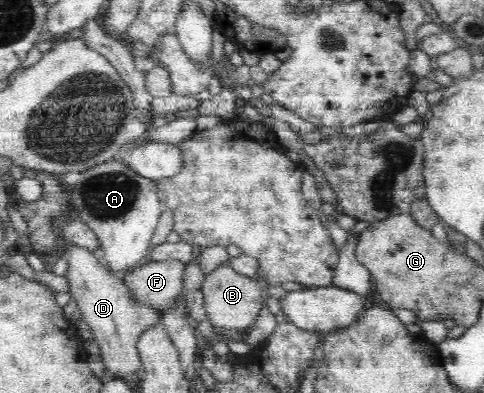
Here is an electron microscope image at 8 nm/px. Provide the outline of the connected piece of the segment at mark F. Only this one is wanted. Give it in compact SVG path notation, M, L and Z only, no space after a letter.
M180 260L148 261L121 275L121 279L138 304L162 312L170 300L183 296L182 278L187 263Z

